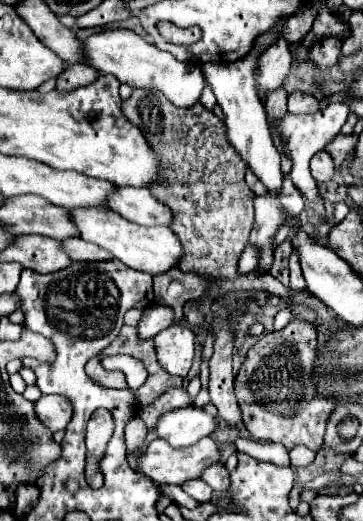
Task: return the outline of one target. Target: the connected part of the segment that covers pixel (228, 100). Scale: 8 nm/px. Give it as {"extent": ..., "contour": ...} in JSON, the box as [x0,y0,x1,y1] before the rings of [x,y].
{"extent":[202,31,284,195],"contour":[[[268,31],[268,33],[260,35],[260,39],[256,39],[252,51],[236,63],[228,63],[228,65],[226,63],[204,63],[202,65],[202,73],[208,79],[214,95],[216,95],[216,101],[224,111],[224,125],[228,131],[230,145],[244,159],[244,163],[252,169],[252,173],[268,187],[270,195],[280,195],[280,189],[282,189],[282,181],[284,181],[284,173],[280,169],[282,155],[272,141],[268,113],[266,113],[264,103],[258,99],[254,79],[252,79],[252,67],[256,65],[258,55],[264,49],[268,49],[278,37],[282,37],[282,33],[278,33],[278,31]]]}

